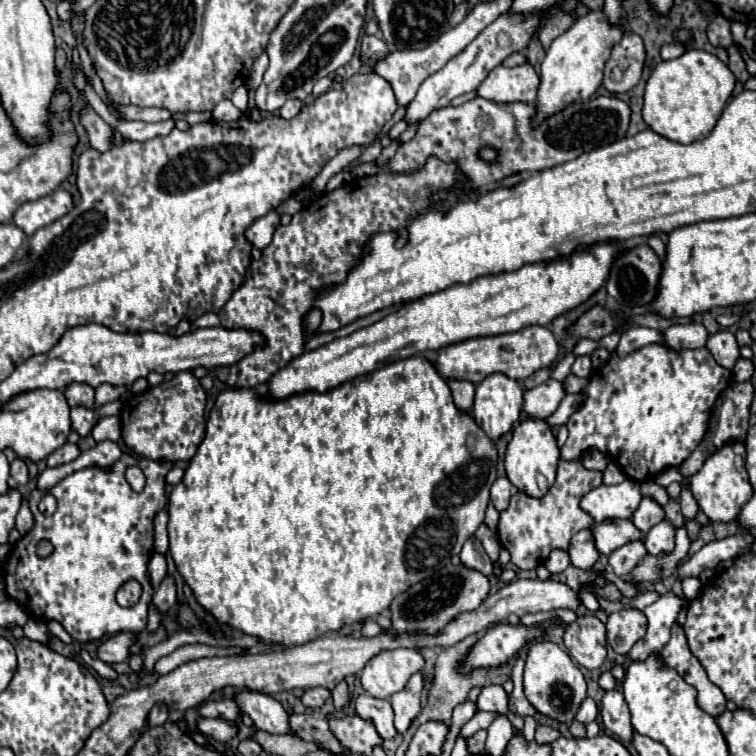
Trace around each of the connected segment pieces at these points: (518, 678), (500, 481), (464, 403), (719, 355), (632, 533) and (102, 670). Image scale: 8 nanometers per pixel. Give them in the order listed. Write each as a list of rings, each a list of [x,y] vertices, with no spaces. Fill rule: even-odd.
[[[517,657],[515,663],[513,663],[513,675],[511,675],[513,685],[515,685],[517,691],[523,689],[523,667],[525,667],[525,661],[521,657]]]
[[[497,477],[495,483],[491,485],[491,503],[495,505],[497,511],[503,511],[509,505],[509,499],[513,493],[515,493],[515,487],[509,483],[509,479]]]
[[[447,381],[451,391],[453,391],[453,401],[459,411],[471,413],[473,407],[473,395],[475,395],[475,385],[469,381]]]
[[[717,331],[715,335],[711,335],[707,341],[707,349],[715,357],[715,361],[727,369],[731,369],[739,359],[739,345],[731,331]]]
[[[609,519],[609,521],[601,521],[601,523],[593,523],[589,529],[593,533],[595,547],[601,555],[609,555],[617,547],[621,547],[629,541],[641,539],[639,529],[629,519]]]
[[[82,650],[80,656],[85,664],[93,668],[102,678],[116,681],[118,674],[110,665],[104,663],[98,658],[93,659],[86,650]]]

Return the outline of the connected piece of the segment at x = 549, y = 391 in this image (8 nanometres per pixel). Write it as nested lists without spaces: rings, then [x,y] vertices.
[[[549,379],[533,389],[523,391],[523,411],[529,419],[547,419],[565,397],[563,385],[555,379]]]

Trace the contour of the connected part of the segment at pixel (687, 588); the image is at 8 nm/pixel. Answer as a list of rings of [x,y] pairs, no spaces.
[[[683,577],[683,595],[691,601],[701,593],[701,581],[697,577]]]

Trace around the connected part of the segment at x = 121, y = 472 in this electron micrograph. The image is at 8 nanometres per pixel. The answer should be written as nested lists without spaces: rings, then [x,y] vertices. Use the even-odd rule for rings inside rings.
[[[125,453],[121,461],[117,461],[109,469],[99,469],[99,467],[89,467],[75,471],[61,479],[55,487],[51,489],[33,489],[29,495],[29,509],[33,513],[33,527],[31,531],[21,537],[9,551],[7,561],[3,563],[5,571],[5,593],[15,599],[23,609],[37,621],[59,621],[63,629],[81,643],[93,643],[101,641],[105,635],[119,633],[119,631],[143,631],[147,625],[147,613],[149,613],[149,603],[153,597],[153,587],[147,575],[147,563],[153,555],[153,517],[155,511],[161,511],[167,505],[167,495],[165,495],[165,475],[171,471],[175,463],[169,461],[153,461],[147,457],[135,457]],[[129,465],[137,465],[145,477],[145,489],[141,493],[135,493],[131,485],[125,479],[125,469]],[[43,495],[55,495],[57,499],[57,511],[51,517],[45,517],[39,509],[37,503],[41,501]],[[47,539],[53,545],[53,553],[49,557],[39,557],[37,555],[37,545],[39,541]],[[131,579],[137,579],[143,587],[141,599],[137,605],[125,609],[117,603],[115,595],[119,587]]]

